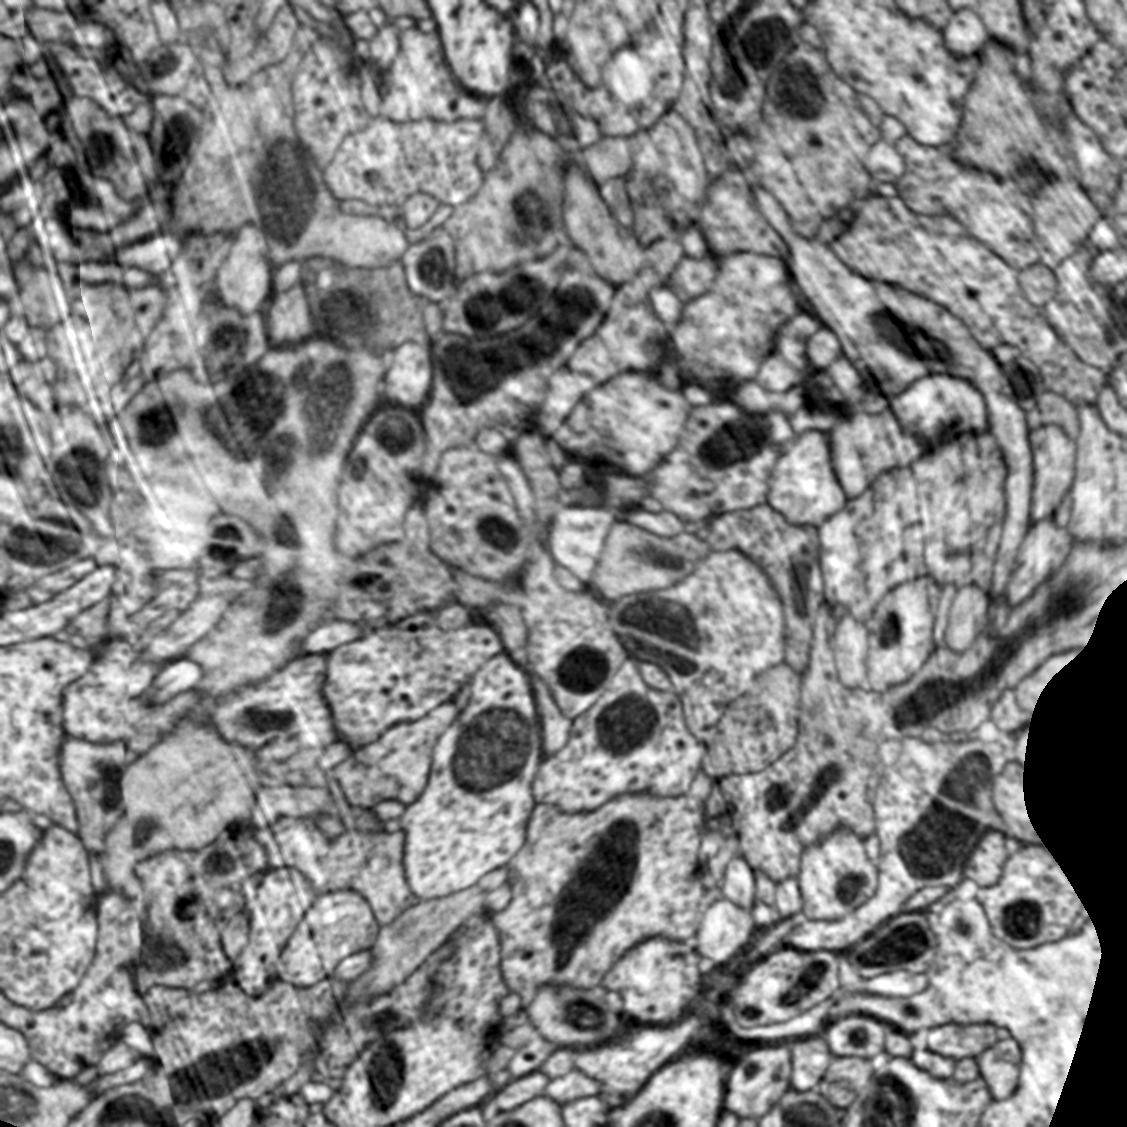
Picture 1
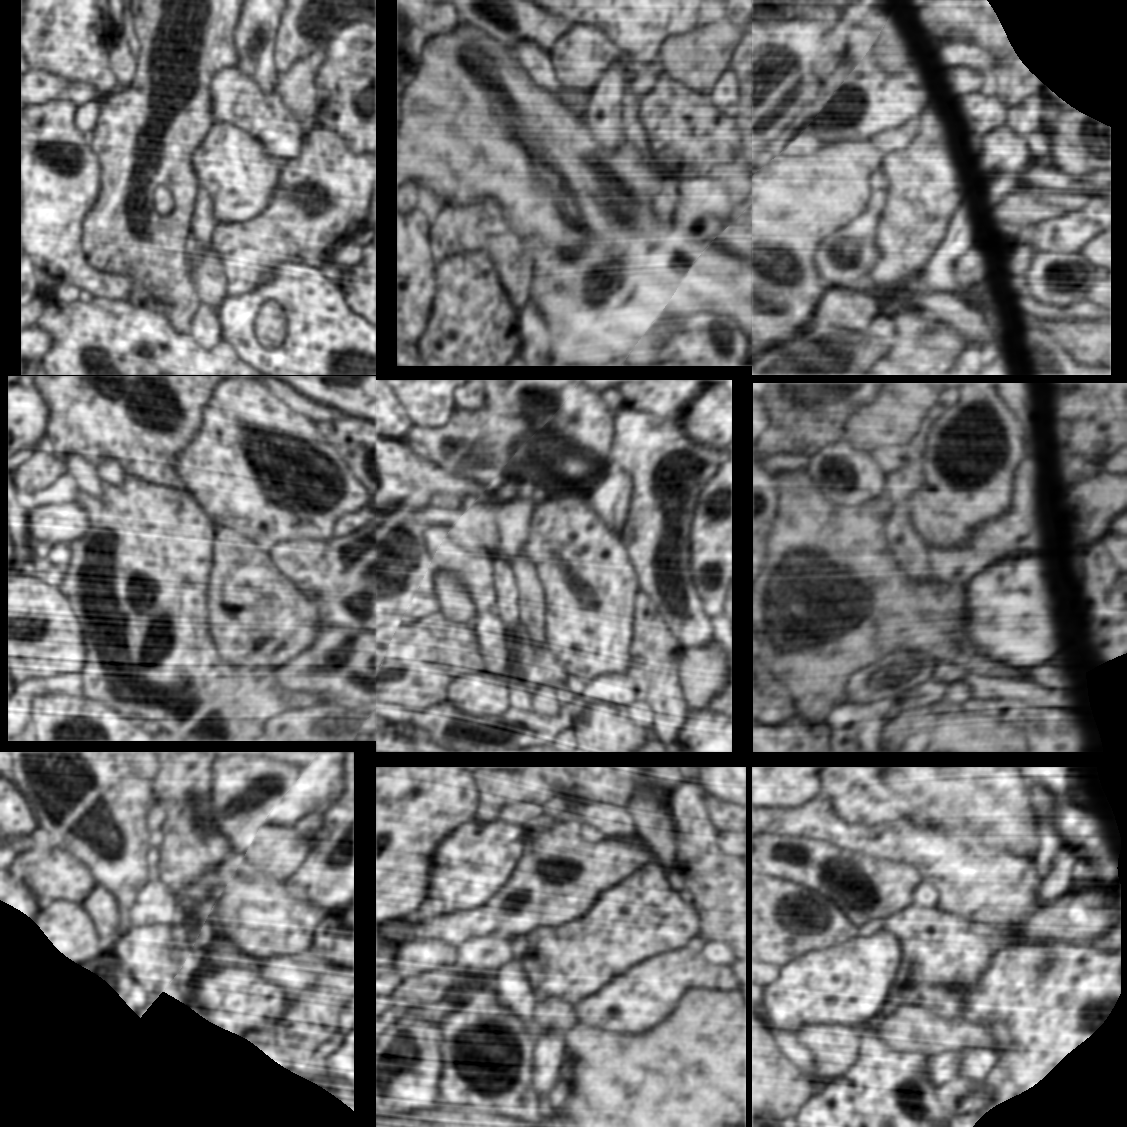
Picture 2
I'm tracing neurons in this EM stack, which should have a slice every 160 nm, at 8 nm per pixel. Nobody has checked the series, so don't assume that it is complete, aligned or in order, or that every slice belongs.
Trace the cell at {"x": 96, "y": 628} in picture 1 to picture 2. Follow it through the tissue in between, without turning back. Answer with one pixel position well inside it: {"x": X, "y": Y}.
{"x": 697, "y": 58}

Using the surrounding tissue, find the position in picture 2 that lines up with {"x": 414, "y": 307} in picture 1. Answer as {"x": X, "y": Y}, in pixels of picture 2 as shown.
{"x": 810, "y": 448}

